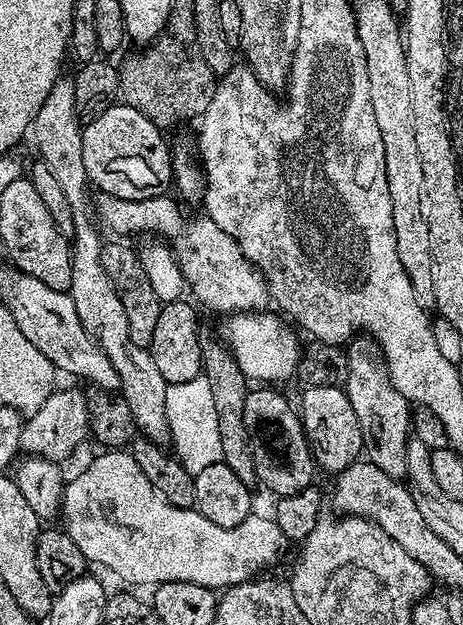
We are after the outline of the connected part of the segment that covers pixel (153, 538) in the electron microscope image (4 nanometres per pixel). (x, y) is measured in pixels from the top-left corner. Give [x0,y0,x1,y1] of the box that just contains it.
[60,449,286,591]

